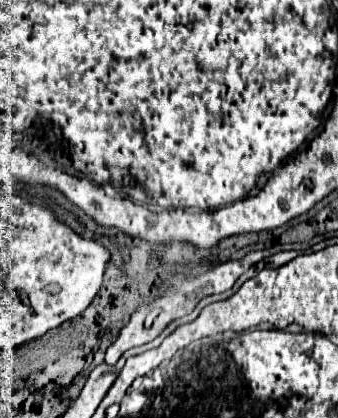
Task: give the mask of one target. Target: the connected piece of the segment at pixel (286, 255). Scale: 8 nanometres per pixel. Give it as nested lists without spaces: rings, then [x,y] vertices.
[[[290,250],[290,251],[282,251],[279,253],[276,253],[269,258],[265,260],[266,266],[270,267],[279,267],[283,264],[286,264],[287,262],[291,261],[293,258],[299,256],[299,254],[307,253],[307,251],[304,250]]]

